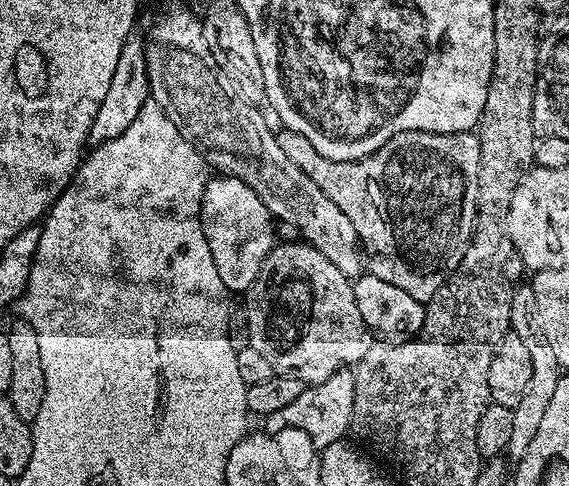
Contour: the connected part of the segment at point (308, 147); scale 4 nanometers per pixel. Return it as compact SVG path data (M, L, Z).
M286 131L276 132L279 149L287 153L287 157L343 213L347 213L351 225L355 225L355 233L361 241L361 250L367 260L368 274L388 281L403 289L403 293L411 293L420 303L428 303L431 297L448 281L451 273L463 261L467 253L467 245L473 236L473 226L477 220L477 194L479 193L479 141L473 131L459 133L427 133L426 131L404 131L391 141L387 141L375 153L355 161L336 163L325 159L303 133Z

